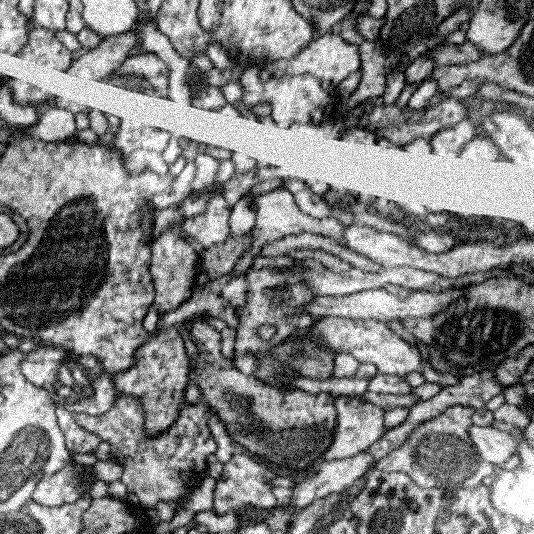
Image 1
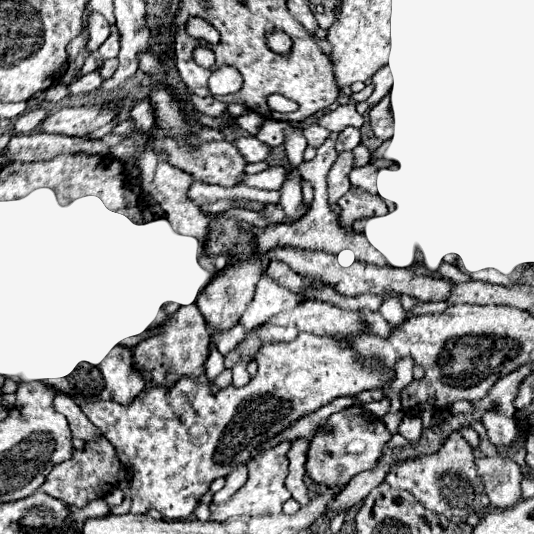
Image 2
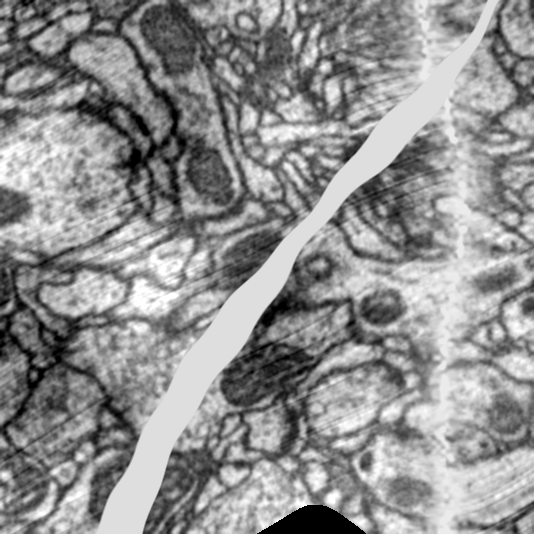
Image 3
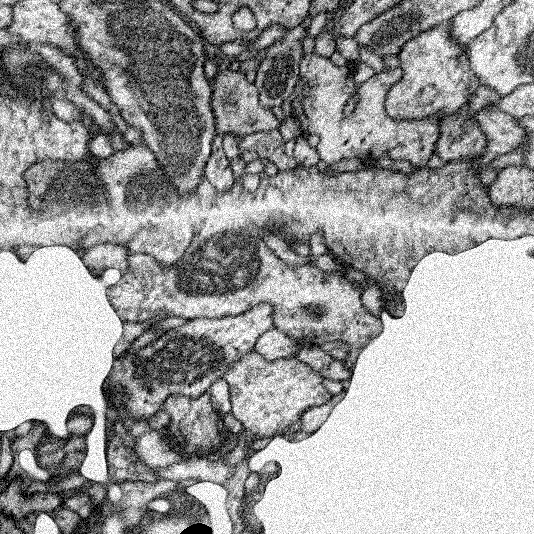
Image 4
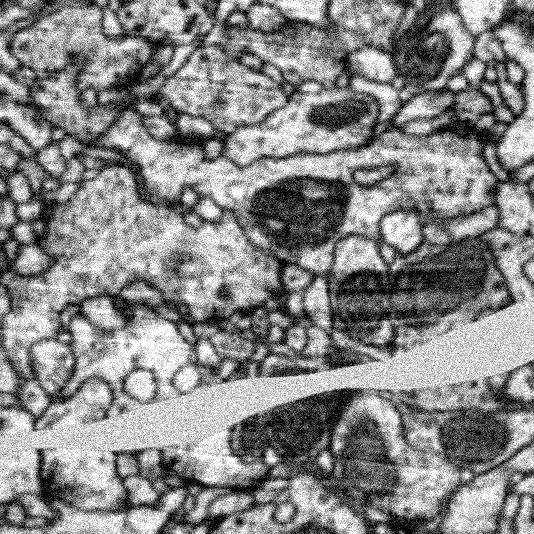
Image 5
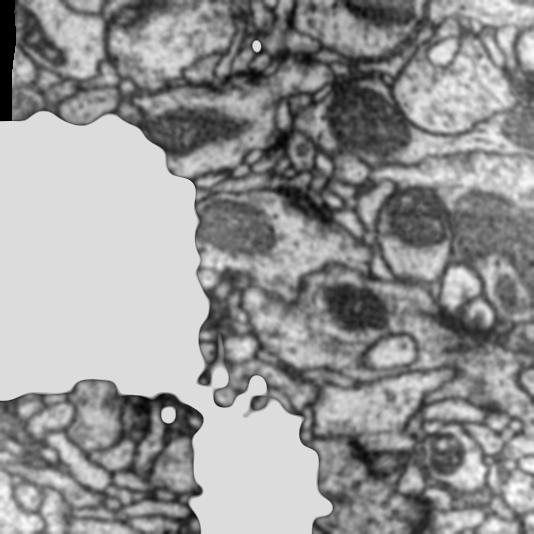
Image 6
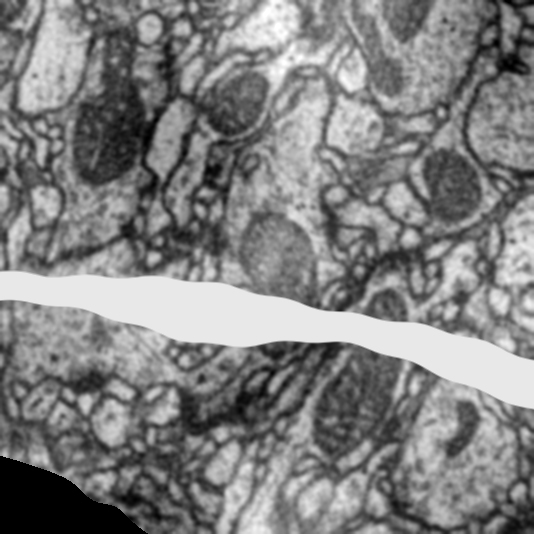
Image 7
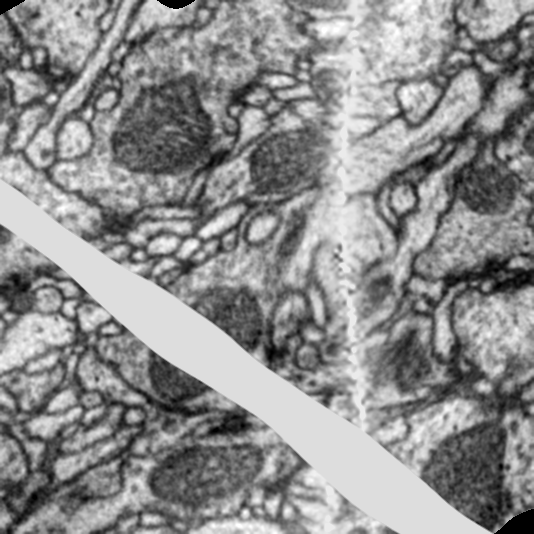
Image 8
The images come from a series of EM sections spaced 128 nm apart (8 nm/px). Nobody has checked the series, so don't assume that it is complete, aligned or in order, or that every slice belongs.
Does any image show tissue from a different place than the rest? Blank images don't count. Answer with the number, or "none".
none

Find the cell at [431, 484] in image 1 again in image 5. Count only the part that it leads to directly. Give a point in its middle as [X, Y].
[52, 41]

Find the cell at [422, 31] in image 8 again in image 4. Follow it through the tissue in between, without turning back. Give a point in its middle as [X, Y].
[226, 269]

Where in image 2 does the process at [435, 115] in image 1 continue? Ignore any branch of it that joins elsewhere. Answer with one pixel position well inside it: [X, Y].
[370, 178]

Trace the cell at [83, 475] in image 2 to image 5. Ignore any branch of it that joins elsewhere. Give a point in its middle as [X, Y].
[470, 104]

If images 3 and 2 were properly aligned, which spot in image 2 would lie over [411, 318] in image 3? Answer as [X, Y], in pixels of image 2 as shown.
[387, 373]

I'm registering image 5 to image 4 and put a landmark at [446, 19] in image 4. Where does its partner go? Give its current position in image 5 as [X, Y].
[70, 492]

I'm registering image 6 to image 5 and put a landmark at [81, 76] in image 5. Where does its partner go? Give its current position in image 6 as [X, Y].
[100, 408]

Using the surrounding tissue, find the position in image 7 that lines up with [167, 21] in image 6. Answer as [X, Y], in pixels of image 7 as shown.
[452, 469]

